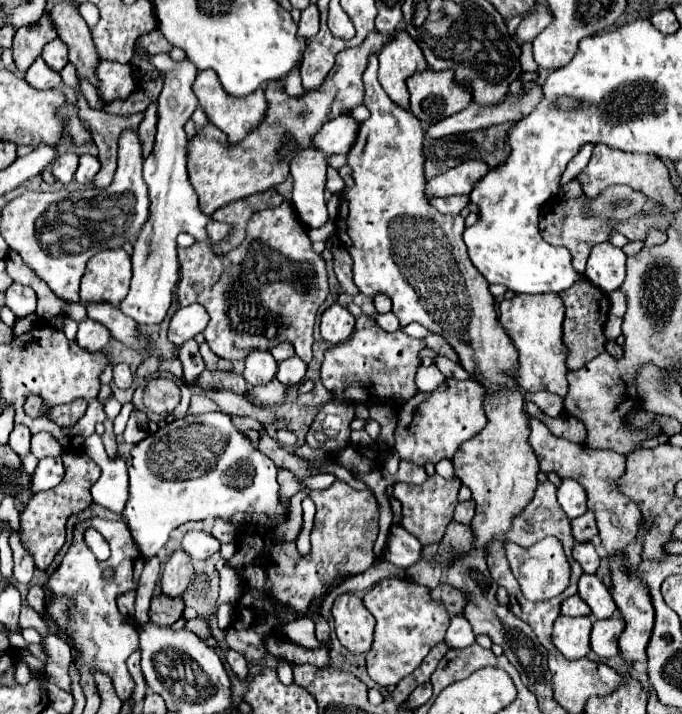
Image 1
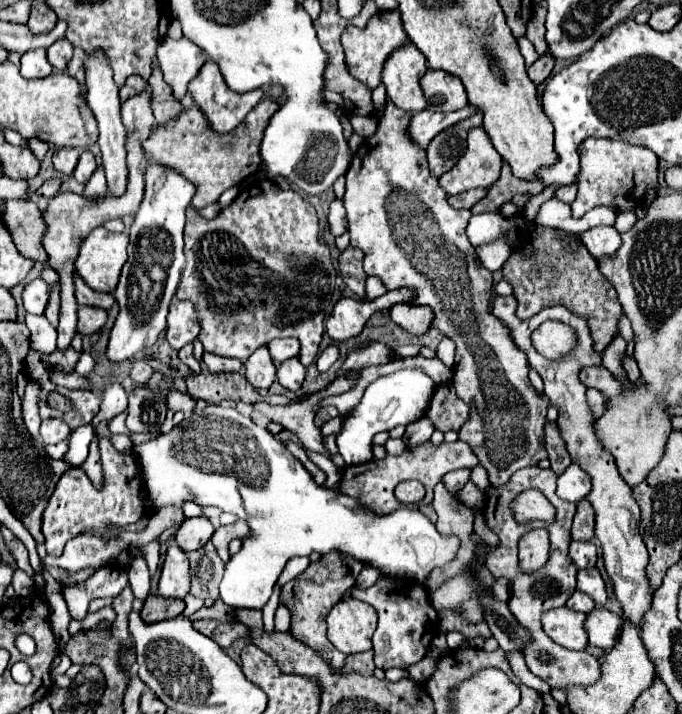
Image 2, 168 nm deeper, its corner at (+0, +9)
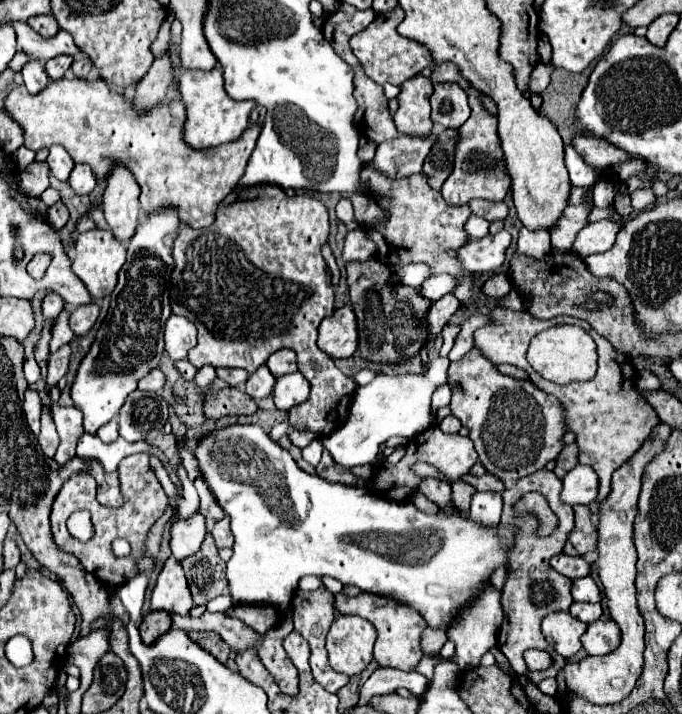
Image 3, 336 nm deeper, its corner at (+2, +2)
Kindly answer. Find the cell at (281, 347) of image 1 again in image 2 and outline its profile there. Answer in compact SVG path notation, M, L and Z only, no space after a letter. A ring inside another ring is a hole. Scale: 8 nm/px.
M280 338L280 340L272 340L272 342L268 344L268 350L270 350L272 362L274 362L276 366L280 366L284 360L298 356L300 344L296 342L296 338Z

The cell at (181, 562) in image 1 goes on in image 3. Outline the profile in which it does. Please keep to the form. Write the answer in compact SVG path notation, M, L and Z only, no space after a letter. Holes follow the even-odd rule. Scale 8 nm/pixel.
M170 557L164 563L164 569L158 575L158 581L152 591L152 609L168 611L170 615L188 615L192 609L192 595L188 589L188 581L182 573L180 561Z

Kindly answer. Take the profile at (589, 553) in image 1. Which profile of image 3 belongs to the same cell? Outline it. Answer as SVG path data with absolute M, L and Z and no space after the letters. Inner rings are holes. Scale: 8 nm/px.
M560 553L560 555L556 555L556 557L550 559L550 565L552 565L558 573L562 573L562 575L566 575L566 577L570 577L570 579L578 579L578 577L590 575L590 563L588 563L584 557L580 557L580 555L572 557L572 555Z

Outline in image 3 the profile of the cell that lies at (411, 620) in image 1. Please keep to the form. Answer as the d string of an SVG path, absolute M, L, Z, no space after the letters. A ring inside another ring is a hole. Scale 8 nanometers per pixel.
M344 593L336 595L336 609L344 615L360 615L364 619L368 619L376 631L378 631L378 639L374 645L374 659L378 661L380 667L392 667L392 665L404 665L404 667L394 667L400 671L414 671L416 665L422 659L422 649L420 649L420 635L422 631L428 627L424 617L410 609L408 605L402 605L400 601L394 601L390 597L382 597L382 595L374 595L374 593L360 593L356 597L348 597Z

